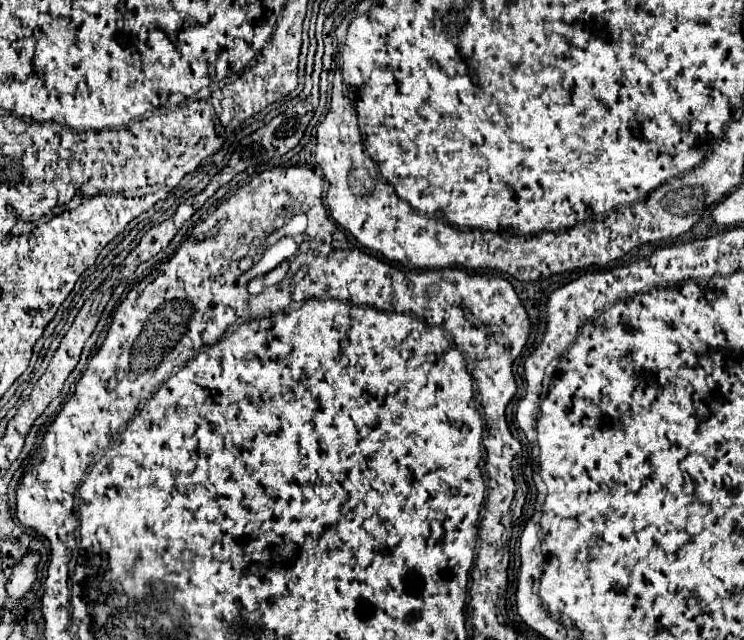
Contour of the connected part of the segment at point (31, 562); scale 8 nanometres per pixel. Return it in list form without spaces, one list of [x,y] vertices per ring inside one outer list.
[[[27,551],[13,567],[11,577],[5,583],[7,595],[13,601],[23,601],[27,597],[27,593],[31,591],[31,585],[35,581],[35,571],[37,571],[37,563],[39,563],[39,553],[37,551]]]

